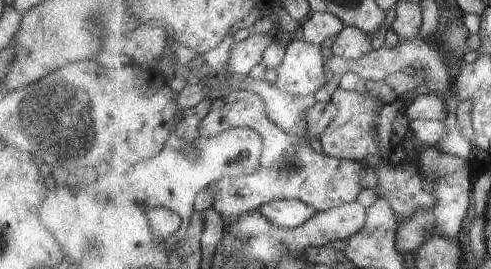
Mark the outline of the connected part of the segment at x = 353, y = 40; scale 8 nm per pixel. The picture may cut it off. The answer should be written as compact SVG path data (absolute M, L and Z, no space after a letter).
M345 27L336 38L332 50L345 60L359 60L374 51L372 39L372 35L362 28Z

